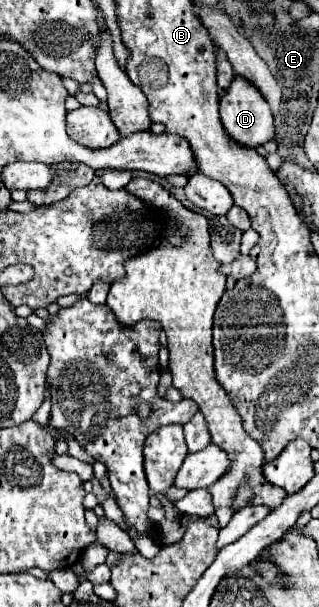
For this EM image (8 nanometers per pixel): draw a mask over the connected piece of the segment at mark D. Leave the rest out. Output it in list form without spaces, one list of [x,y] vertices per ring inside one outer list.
[[[233,78],[227,94],[221,98],[219,114],[221,114],[221,122],[223,122],[223,128],[229,134],[229,138],[245,148],[265,146],[267,142],[271,142],[275,138],[273,116],[267,106],[267,100],[261,98],[261,94],[255,90],[255,86],[247,86],[247,82],[243,82],[243,78]]]

